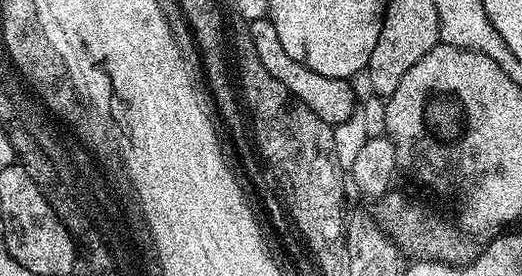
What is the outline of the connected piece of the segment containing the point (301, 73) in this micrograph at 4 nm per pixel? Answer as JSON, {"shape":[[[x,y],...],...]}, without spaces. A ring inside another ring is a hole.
{"shape":[[[263,17],[247,22],[246,32],[254,51],[258,51],[258,59],[262,59],[262,67],[267,66],[270,75],[274,75],[274,79],[283,81],[286,91],[290,91],[293,97],[302,102],[307,109],[314,111],[318,119],[322,119],[330,126],[339,127],[351,119],[355,109],[357,112],[358,97],[356,101],[356,93],[352,90],[353,82],[342,77],[318,75],[318,71],[310,71],[306,63],[298,63],[294,55],[286,55],[286,47],[282,47],[282,39],[278,39],[278,31],[274,31],[274,23],[271,19]]]}

